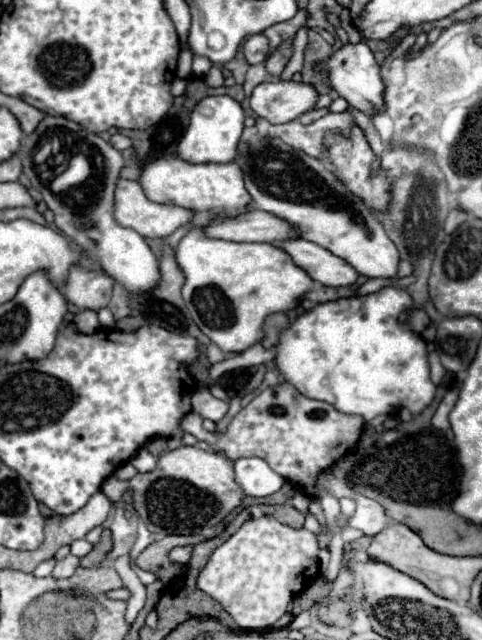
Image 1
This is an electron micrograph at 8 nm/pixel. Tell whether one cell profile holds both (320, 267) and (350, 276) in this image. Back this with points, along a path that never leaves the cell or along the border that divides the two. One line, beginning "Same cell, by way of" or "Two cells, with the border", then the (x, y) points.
Same cell, by way of (336, 267)

